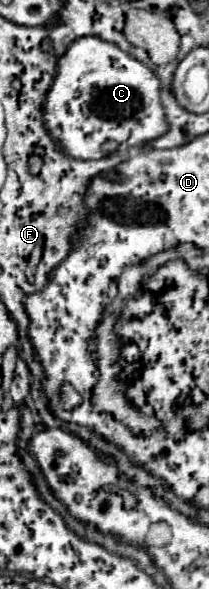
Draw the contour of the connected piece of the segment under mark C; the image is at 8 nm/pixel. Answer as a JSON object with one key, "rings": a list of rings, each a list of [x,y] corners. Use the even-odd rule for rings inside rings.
{"rings":[[[81,37],[73,41],[57,59],[57,73],[43,103],[43,125],[57,147],[73,159],[101,159],[109,153],[123,153],[129,145],[141,145],[167,131],[155,73],[117,45],[99,37]]]}

